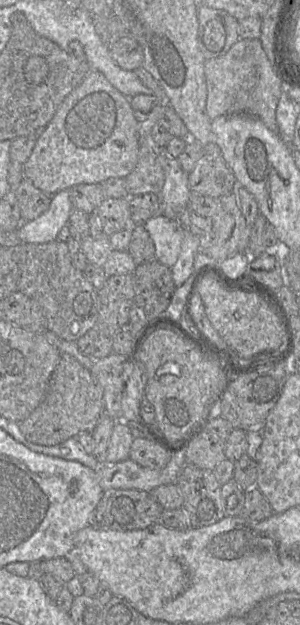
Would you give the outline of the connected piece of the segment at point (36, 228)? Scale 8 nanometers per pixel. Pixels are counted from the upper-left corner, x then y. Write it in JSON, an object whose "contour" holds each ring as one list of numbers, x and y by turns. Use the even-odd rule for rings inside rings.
{"contour":[[69,190,51,196,47,211,32,221,23,221,18,228,21,242,41,244,56,240,60,230,68,224,73,210]]}

